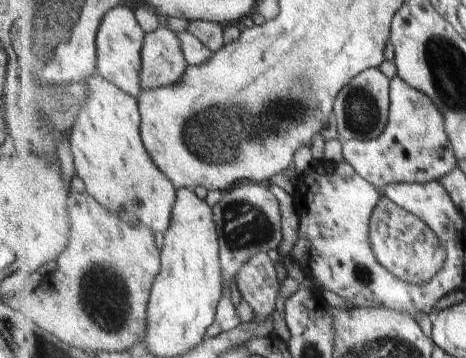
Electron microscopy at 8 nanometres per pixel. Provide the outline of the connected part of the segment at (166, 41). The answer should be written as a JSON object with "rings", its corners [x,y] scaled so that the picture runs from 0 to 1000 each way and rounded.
{"rings":[[[358,70],[313,92],[305,137],[307,251],[376,237],[403,184],[382,98]]]}

